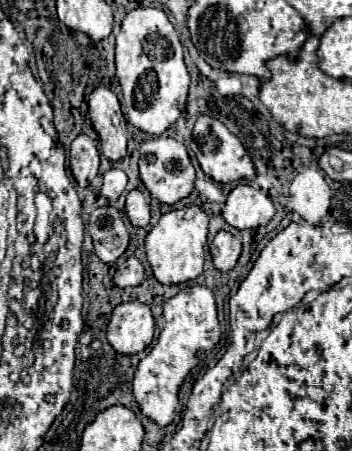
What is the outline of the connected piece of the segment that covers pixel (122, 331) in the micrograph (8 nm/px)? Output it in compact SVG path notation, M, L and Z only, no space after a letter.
M129 301L113 309L107 325L107 341L117 353L141 353L153 341L153 315L149 305Z

